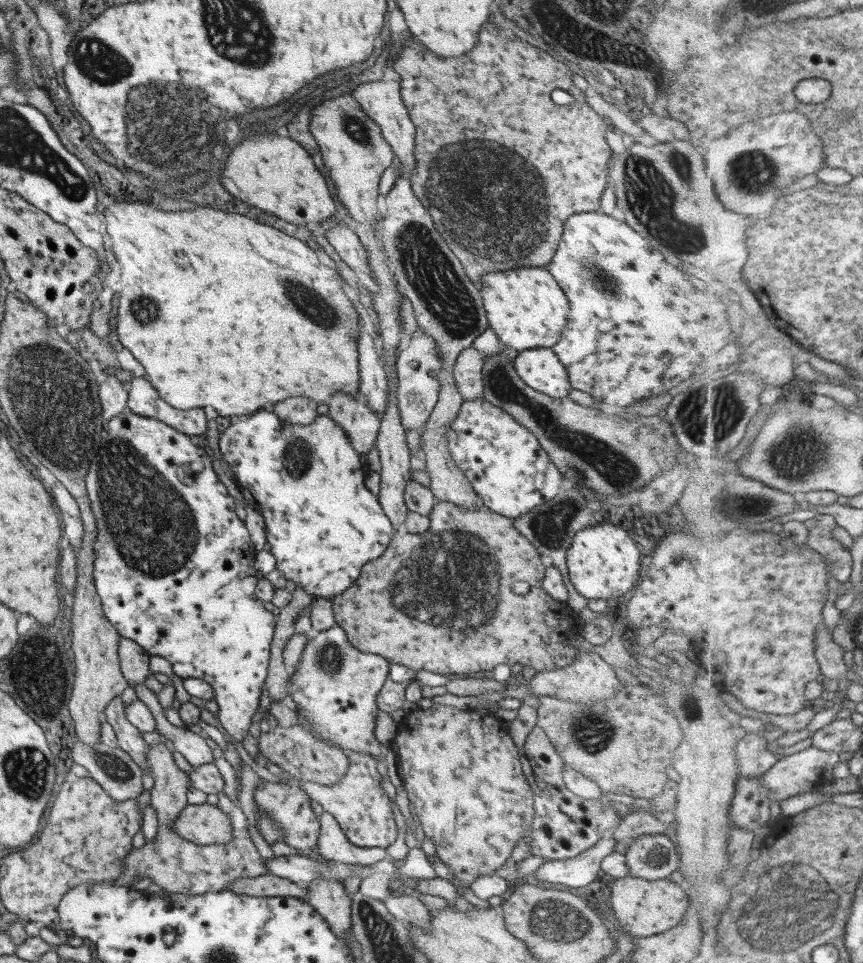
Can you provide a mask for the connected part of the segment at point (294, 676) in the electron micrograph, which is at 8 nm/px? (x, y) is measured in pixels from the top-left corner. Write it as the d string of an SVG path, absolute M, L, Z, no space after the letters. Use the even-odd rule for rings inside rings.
M337 624L327 630L316 631L309 636L309 642L301 654L296 670L288 678L286 701L297 711L297 715L311 725L310 732L324 742L334 744L339 750L352 750L352 752L366 752L379 760L384 753L384 747L375 739L373 727L375 726L375 696L379 693L389 671L389 663L377 654L363 653L350 646L344 630Z

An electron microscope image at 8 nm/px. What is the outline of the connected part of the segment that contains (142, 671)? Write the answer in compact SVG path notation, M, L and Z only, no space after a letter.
M120 638L117 644L119 667L121 675L129 687L143 684L149 672L149 656L135 642Z

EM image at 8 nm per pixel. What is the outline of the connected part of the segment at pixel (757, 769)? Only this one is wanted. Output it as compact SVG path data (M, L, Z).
M744 732L736 748L739 778L757 776L760 778L778 760L768 746L767 739L760 734Z

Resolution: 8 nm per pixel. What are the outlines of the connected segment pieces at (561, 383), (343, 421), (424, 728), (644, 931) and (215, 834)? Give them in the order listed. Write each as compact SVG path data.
M551 348L516 352L512 361L516 375L529 388L551 398L567 397L570 389L568 376Z
M334 392L328 402L328 417L345 433L353 451L365 462L380 425L379 414L369 410L361 395Z
M439 704L433 705L431 708L425 708L425 710L422 710L419 706L416 707L415 710L402 710L404 718L398 723L396 736L393 737L391 742L391 747L398 756L397 774L402 782L402 788L407 793L408 805L413 808L424 836L432 840L437 858L453 874L454 879L451 883L456 889L456 894L462 896L463 890L470 887L477 877L494 874L494 870L503 866L517 841L522 836L526 836L534 815L533 794L529 784L525 781L525 776L522 774L522 768L518 759L518 748L513 744L512 738L509 736L508 726L505 721L496 718L495 715L489 714L487 710L482 708L472 711L459 711L451 706L440 706Z
M625 875L613 879L610 886L610 910L615 915L619 928L635 937L649 937L665 932L679 924L681 916L686 913L686 893L681 884L667 879L645 880L644 878Z
M208 803L188 804L184 806L174 820L172 829L185 840L198 845L213 845L231 842L231 824L229 816L216 805Z

